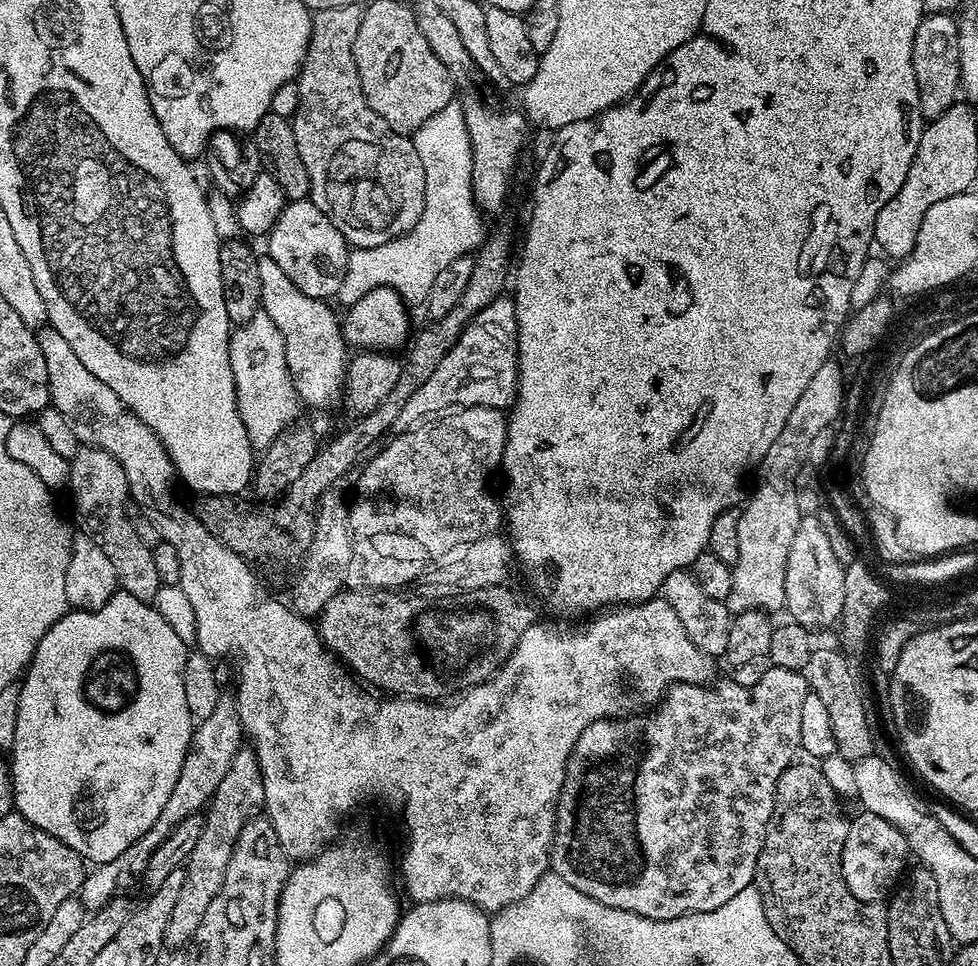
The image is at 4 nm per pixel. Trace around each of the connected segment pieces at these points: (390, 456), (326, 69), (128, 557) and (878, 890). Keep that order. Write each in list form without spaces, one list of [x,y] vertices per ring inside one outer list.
[[[470,406],[469,408],[459,407],[449,411],[447,414],[437,415],[435,418],[429,419],[427,422],[421,423],[419,426],[408,429],[393,435],[392,441],[369,462],[364,468],[364,473],[360,476],[360,481],[356,484],[356,500],[351,501],[348,510],[348,530],[352,534],[352,550],[362,548],[370,548],[374,554],[378,554],[384,560],[398,560],[400,562],[400,530],[412,530],[410,534],[414,534],[414,546],[420,548],[420,552],[428,554],[442,554],[447,557],[456,546],[463,543],[476,543],[480,538],[486,538],[493,535],[497,531],[496,528],[501,527],[502,512],[500,516],[500,504],[494,497],[488,493],[488,479],[497,471],[501,471],[504,462],[504,447],[506,446],[506,438],[508,437],[508,421],[505,413],[499,408],[487,408],[486,406]]]
[[[356,2],[350,6],[334,6],[330,10],[322,10],[313,15],[312,33],[308,39],[308,52],[304,55],[304,63],[300,66],[298,77],[300,101],[295,116],[291,117],[294,138],[298,142],[298,154],[302,154],[302,162],[306,162],[306,170],[310,174],[310,186],[312,187],[310,199],[318,206],[318,210],[322,210],[322,214],[326,214],[326,218],[330,218],[330,222],[334,222],[334,226],[344,235],[344,239],[352,248],[382,246],[394,238],[405,236],[422,218],[424,195],[426,194],[426,174],[422,170],[422,158],[418,158],[418,150],[414,146],[414,142],[405,133],[395,132],[382,117],[374,114],[370,102],[366,102],[366,94],[362,90],[362,82],[358,78],[358,66],[354,62],[354,38],[358,34],[358,26],[362,26],[363,17],[361,5]]]
[[[80,446],[77,449],[70,456],[66,488],[72,491],[78,511],[92,512],[86,529],[87,535],[109,559],[110,565],[114,566],[119,591],[128,592],[139,600],[155,601],[156,591],[160,588],[160,572],[156,569],[156,560],[151,550],[140,541],[135,526],[124,513],[130,508],[126,470],[122,470],[118,458],[106,450],[91,446]]]
[[[865,811],[859,815],[851,817],[846,846],[842,846],[842,878],[854,898],[865,902],[880,902],[897,887],[909,863],[908,843],[897,828],[886,822],[886,818],[878,818],[878,814]]]

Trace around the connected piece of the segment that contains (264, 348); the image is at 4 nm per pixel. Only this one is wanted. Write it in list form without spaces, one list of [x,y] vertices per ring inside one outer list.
[[[264,311],[256,312],[250,322],[239,325],[229,335],[228,353],[230,370],[234,374],[236,405],[246,426],[246,434],[253,449],[265,450],[295,421],[292,419],[298,405],[298,388],[294,376],[288,373],[290,361],[286,358],[282,330],[274,326],[274,318]]]

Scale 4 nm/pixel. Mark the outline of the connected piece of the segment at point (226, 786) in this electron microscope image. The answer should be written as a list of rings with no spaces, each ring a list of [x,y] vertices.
[[[241,746],[238,754],[234,754],[234,762],[230,762],[230,770],[226,770],[226,778],[222,778],[218,790],[214,790],[206,808],[201,837],[187,858],[182,894],[178,894],[178,902],[174,902],[174,914],[168,924],[166,940],[169,945],[182,946],[178,944],[187,945],[191,941],[192,935],[198,930],[198,922],[202,922],[202,914],[206,914],[206,906],[210,906],[214,894],[218,894],[222,886],[226,862],[230,860],[232,847],[242,826],[263,803],[264,787],[260,763],[251,747]]]

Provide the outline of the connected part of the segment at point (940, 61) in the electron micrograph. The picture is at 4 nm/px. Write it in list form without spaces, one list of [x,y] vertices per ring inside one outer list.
[[[946,12],[925,15],[918,30],[914,30],[912,43],[914,78],[918,82],[920,114],[925,121],[937,120],[939,116],[946,114],[946,110],[950,110],[950,106],[957,103],[961,95],[959,37],[960,25],[957,17]]]

